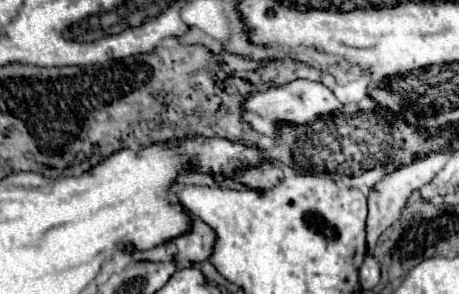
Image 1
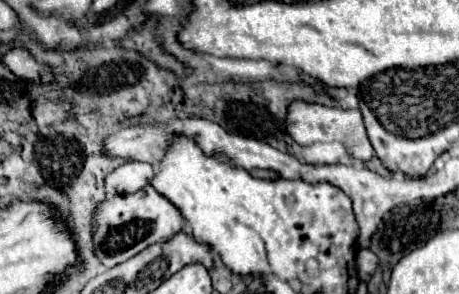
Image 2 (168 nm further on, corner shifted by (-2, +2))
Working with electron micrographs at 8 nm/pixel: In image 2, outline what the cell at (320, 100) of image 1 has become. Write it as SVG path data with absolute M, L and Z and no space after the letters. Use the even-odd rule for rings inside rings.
M294 101L294 105L290 105L290 121L286 123L288 123L290 137L294 137L294 141L300 145L340 141L356 161L366 163L374 157L374 149L366 135L366 127L360 111L352 111L352 109L344 111L338 107L322 107L322 105L310 105L304 101Z

